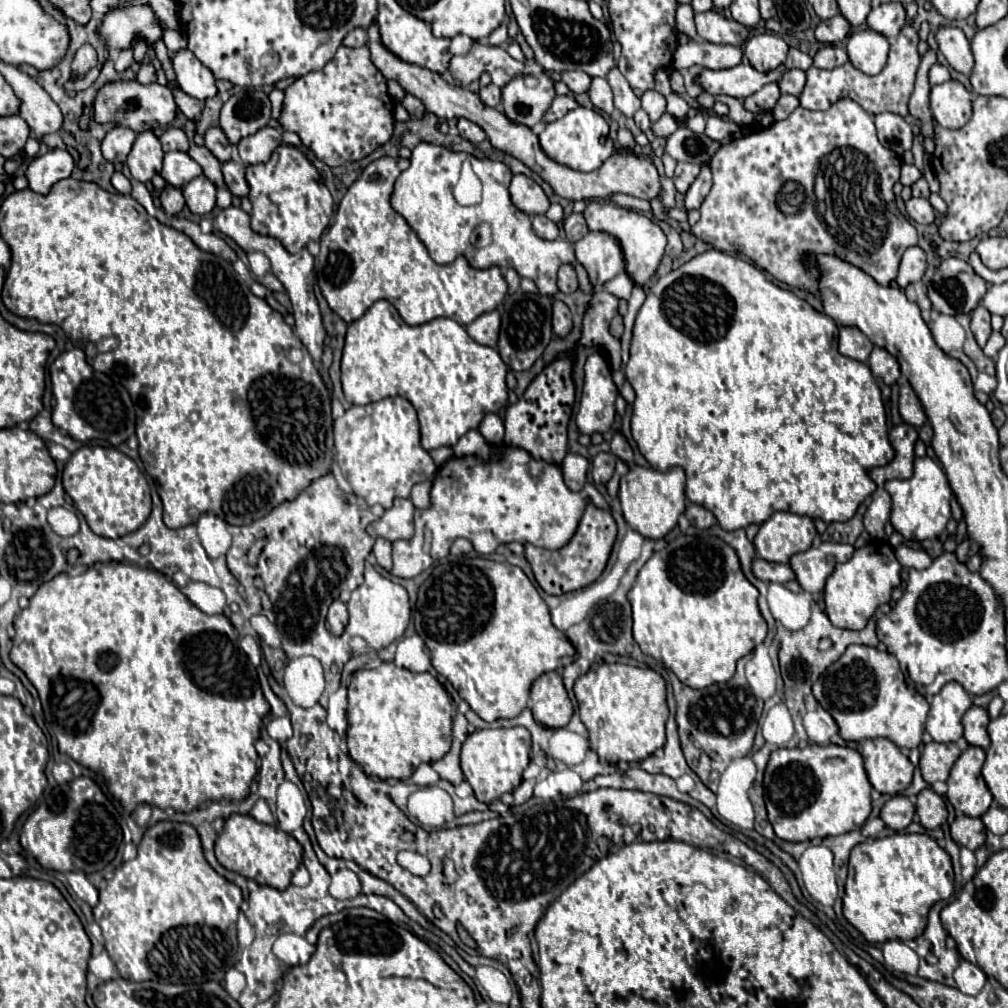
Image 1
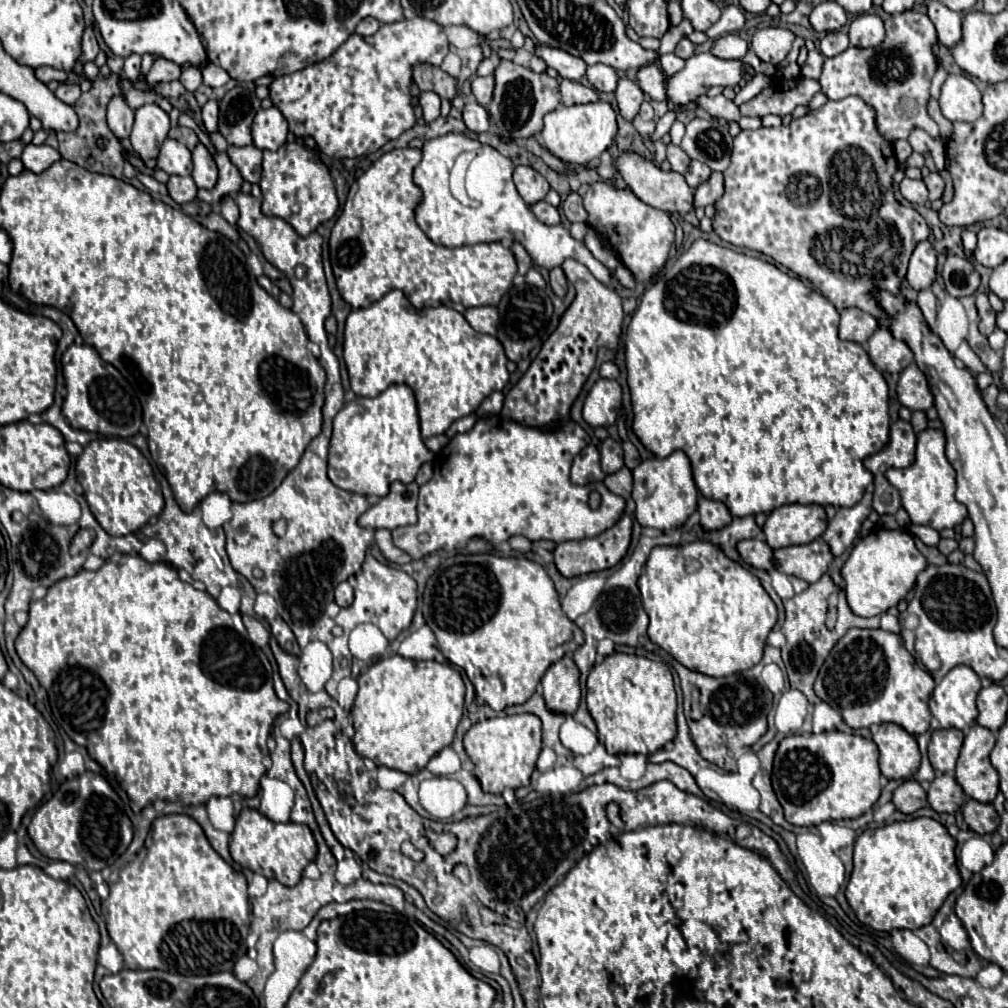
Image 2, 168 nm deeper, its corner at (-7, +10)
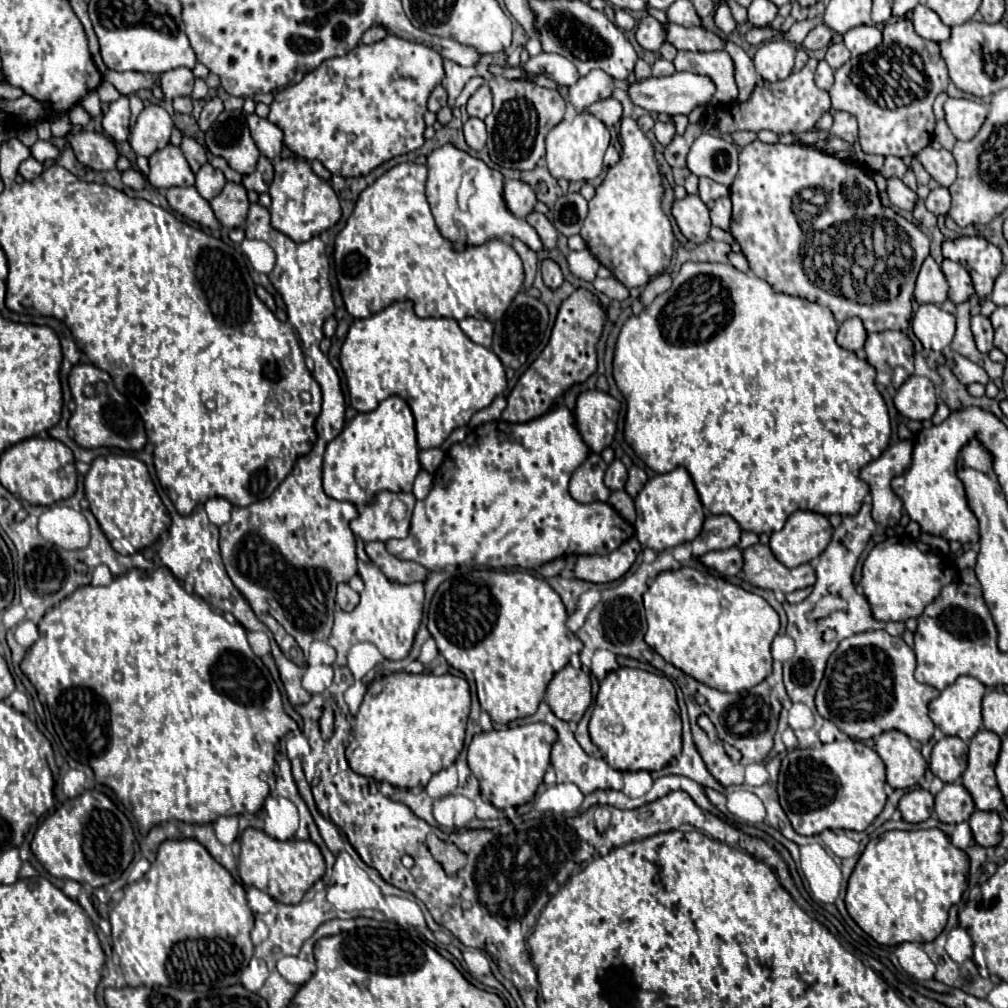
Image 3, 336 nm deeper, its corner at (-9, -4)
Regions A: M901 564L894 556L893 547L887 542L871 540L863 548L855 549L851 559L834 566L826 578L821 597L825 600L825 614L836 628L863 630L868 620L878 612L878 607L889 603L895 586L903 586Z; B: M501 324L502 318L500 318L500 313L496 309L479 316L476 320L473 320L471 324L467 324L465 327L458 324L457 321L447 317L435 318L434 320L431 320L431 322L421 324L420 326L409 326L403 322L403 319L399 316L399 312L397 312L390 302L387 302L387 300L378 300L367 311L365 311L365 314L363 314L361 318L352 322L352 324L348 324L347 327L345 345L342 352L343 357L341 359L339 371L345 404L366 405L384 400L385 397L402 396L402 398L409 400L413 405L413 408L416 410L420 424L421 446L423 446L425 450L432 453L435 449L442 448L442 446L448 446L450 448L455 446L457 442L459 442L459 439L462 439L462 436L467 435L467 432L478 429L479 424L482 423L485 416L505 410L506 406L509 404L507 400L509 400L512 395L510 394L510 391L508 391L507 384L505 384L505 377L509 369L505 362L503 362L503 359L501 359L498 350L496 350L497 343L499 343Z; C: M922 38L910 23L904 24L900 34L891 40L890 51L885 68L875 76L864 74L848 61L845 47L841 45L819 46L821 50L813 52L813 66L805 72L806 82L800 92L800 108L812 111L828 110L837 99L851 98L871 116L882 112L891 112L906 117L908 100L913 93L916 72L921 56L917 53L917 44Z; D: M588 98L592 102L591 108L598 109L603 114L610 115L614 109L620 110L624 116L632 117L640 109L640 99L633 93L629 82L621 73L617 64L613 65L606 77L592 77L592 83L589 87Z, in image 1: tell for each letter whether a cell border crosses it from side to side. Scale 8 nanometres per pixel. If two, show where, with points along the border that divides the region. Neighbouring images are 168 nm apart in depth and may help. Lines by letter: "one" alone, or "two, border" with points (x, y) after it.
A: one
B: two, border (464, 327), (478, 343), (496, 348)
C: two, border (848, 61), (832, 69), (813, 66)
D: two, border (606, 77), (612, 93), (616, 108)

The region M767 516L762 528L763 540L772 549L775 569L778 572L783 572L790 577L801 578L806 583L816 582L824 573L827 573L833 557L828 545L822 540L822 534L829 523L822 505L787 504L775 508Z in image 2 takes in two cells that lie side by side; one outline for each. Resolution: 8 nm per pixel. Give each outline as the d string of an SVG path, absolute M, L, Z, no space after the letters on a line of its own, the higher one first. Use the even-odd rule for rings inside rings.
M787 504L767 516L763 540L774 550L810 544L822 537L829 523L820 504Z
M822 537L801 546L787 546L786 548L772 549L774 565L778 572L787 576L801 578L806 583L819 580L827 573L832 554Z

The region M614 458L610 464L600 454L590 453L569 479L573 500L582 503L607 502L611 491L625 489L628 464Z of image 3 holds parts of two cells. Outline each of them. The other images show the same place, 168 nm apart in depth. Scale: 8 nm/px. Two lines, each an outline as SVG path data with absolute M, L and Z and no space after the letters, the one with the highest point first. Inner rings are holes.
M590 453L569 479L569 492L573 500L582 503L607 502L611 491L603 479L607 463L600 454Z
M614 458L610 464L607 464L603 482L610 491L623 490L628 478L628 464L624 466L624 460Z

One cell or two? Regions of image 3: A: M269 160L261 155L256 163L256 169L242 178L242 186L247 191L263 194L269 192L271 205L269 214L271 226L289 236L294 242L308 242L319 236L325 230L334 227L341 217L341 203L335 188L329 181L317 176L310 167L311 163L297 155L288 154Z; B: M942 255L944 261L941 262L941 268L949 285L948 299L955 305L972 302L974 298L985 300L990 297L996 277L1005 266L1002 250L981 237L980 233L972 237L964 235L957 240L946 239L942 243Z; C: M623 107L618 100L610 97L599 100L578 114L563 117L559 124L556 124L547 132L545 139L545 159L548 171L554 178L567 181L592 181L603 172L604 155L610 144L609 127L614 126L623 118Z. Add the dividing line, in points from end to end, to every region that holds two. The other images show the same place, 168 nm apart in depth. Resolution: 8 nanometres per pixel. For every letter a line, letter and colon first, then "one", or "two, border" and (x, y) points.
A: two, border (271, 160), (273, 173), (268, 187), (269, 191)
B: two, border (944, 259), (951, 259), (965, 269), (971, 278), (975, 297)
C: two, border (582, 111), (588, 111), (593, 114), (608, 127)

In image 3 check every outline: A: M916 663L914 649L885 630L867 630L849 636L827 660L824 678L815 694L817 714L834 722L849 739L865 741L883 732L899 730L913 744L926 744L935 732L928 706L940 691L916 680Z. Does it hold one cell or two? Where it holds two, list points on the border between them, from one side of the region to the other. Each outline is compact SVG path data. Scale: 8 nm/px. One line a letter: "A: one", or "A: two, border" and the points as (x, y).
A: one

